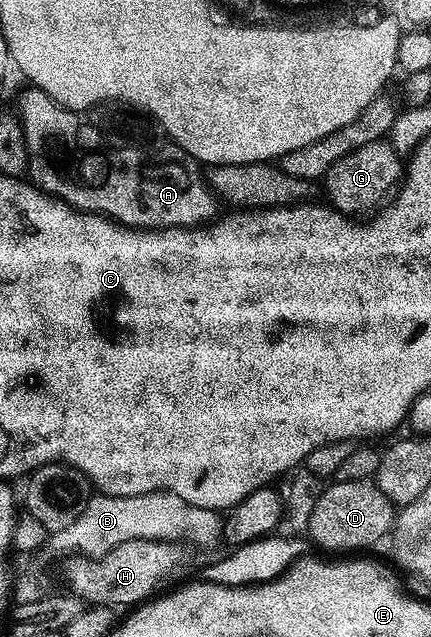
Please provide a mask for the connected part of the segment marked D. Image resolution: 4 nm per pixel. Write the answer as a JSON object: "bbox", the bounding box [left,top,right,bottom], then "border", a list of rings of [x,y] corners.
{"bbox":[308,480,396,549],"border":[[[335,480],[323,488],[316,499],[309,523],[308,537],[315,541],[322,549],[366,549],[378,540],[385,538],[394,528],[396,506],[380,491],[373,480],[368,481],[340,481]]]}

